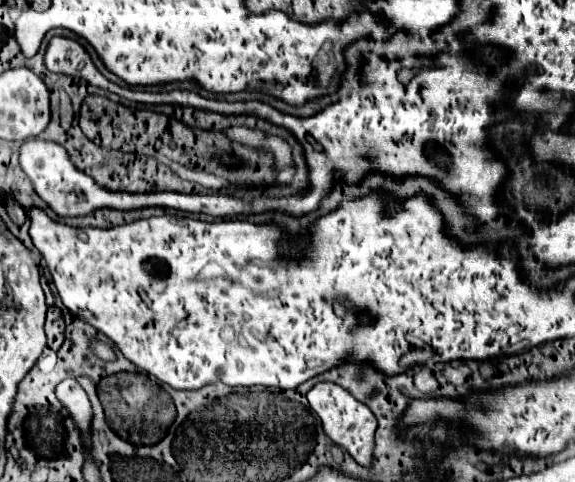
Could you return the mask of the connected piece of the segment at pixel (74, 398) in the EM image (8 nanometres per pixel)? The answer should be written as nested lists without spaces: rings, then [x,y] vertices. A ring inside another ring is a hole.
[[[73,378],[63,380],[57,388],[55,388],[55,396],[57,400],[63,404],[63,408],[67,410],[67,414],[73,418],[73,422],[77,424],[77,428],[81,430],[81,438],[87,440],[91,438],[91,418],[93,418],[93,410],[89,404],[89,398],[85,394],[85,390]]]

